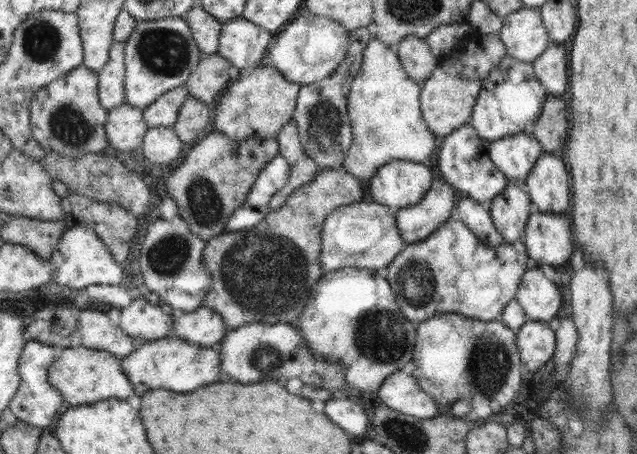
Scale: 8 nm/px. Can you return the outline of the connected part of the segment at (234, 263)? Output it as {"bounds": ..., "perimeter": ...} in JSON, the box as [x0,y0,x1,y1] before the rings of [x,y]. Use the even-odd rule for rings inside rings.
{"bounds":[202,166,364,330],"perimeter":[[[343,166],[318,169],[318,173],[312,180],[292,192],[282,207],[268,212],[265,219],[262,219],[258,225],[209,238],[203,249],[202,263],[211,275],[212,285],[203,305],[218,313],[228,330],[252,322],[295,324],[313,291],[313,288],[306,289],[306,287],[312,287],[324,275],[320,265],[320,252],[321,231],[326,216],[340,206],[359,202],[362,200],[362,195],[364,191],[360,180],[348,173]]]}

